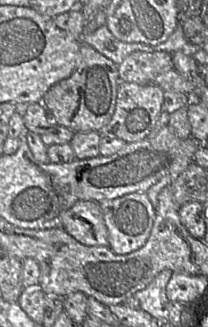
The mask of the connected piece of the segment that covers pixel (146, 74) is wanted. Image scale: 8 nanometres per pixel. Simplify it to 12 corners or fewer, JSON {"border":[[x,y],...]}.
{"border":[[135,51],[118,65],[121,81],[153,84],[173,69],[172,54]]}

